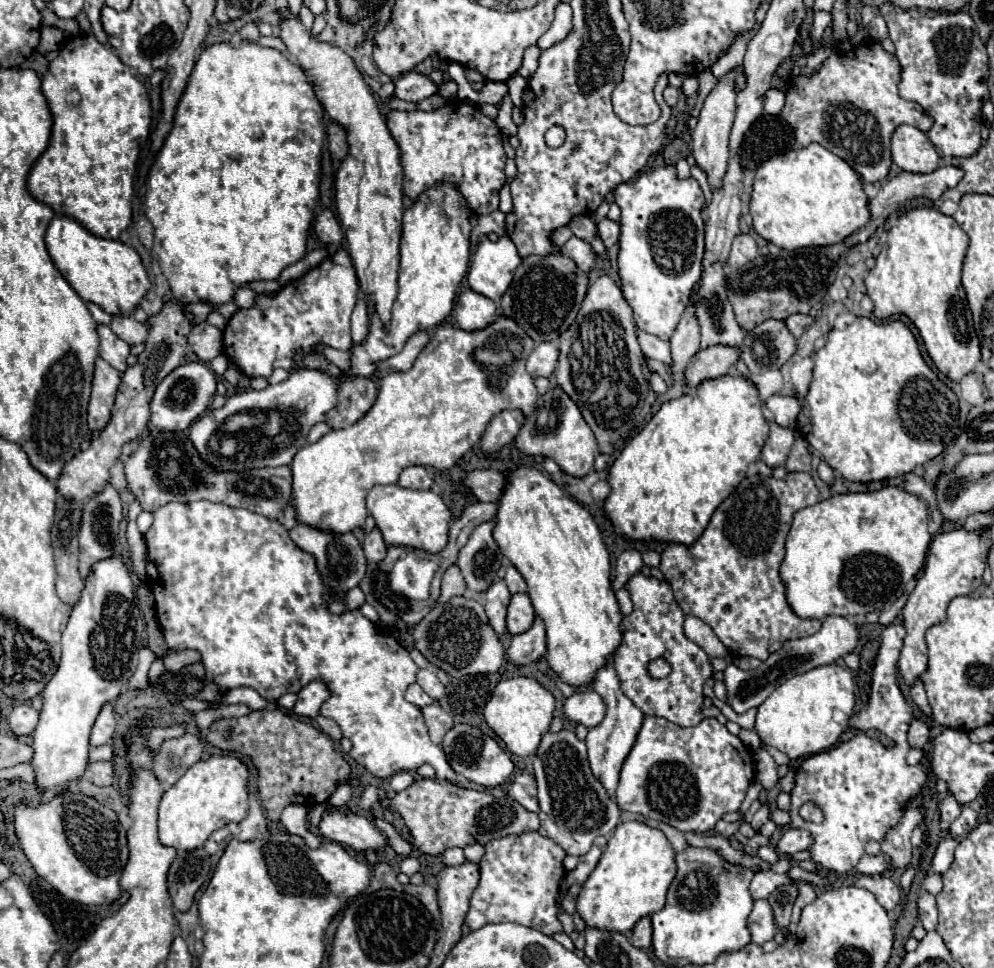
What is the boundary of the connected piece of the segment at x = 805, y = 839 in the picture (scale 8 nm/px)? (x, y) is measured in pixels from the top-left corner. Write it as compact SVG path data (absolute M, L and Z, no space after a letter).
M789 828L781 840L779 840L779 846L777 846L777 852L779 854L795 854L799 850L809 850L809 846L813 844L813 838L807 830L799 830L799 828Z

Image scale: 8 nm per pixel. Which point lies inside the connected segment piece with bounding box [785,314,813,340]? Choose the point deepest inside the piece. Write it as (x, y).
(797, 323)

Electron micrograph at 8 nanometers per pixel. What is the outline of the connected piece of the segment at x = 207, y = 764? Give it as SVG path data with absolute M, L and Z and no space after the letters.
M211 756L193 764L159 802L159 840L175 850L197 850L207 838L229 824L247 816L247 768L233 756Z

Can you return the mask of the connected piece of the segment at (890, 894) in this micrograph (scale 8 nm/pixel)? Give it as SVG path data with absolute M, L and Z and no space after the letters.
M859 876L855 880L857 888L865 888L871 894L875 894L877 902L889 912L897 906L899 896L901 896L901 888L889 878L889 876Z

